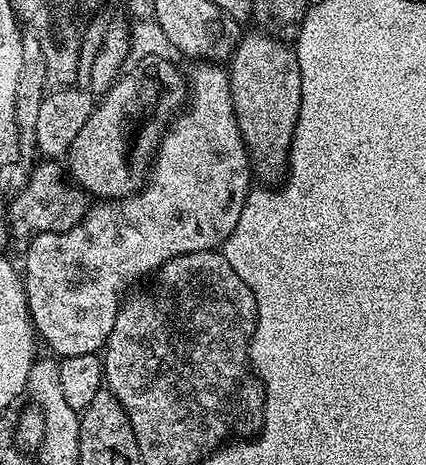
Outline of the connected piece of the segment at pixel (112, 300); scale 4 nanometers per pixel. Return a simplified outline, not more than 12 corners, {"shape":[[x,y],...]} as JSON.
{"shape":[[203,64],[142,190],[36,234],[36,335],[99,354],[123,288],[229,240],[253,189]]}

